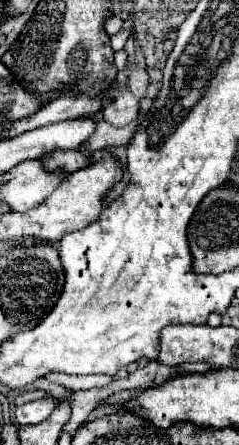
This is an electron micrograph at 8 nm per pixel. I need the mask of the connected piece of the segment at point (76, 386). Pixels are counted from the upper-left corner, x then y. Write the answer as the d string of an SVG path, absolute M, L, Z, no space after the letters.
M121 368L115 376L67 376L67 374L53 374L47 376L47 380L61 384L69 390L89 390L89 388L97 388L97 386L107 386L109 382L113 382L115 378L125 378L129 374L127 368Z

